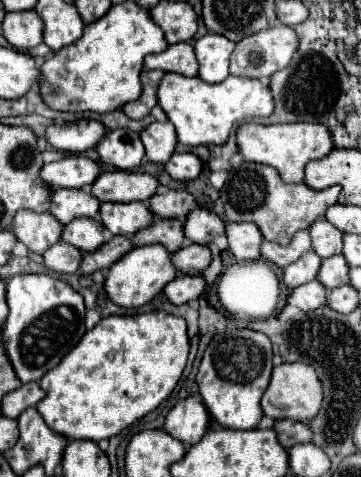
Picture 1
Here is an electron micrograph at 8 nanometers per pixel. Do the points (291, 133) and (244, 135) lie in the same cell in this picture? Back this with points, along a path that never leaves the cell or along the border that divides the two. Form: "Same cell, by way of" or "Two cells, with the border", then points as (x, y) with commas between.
Same cell, by way of (270, 142), (248, 131)

